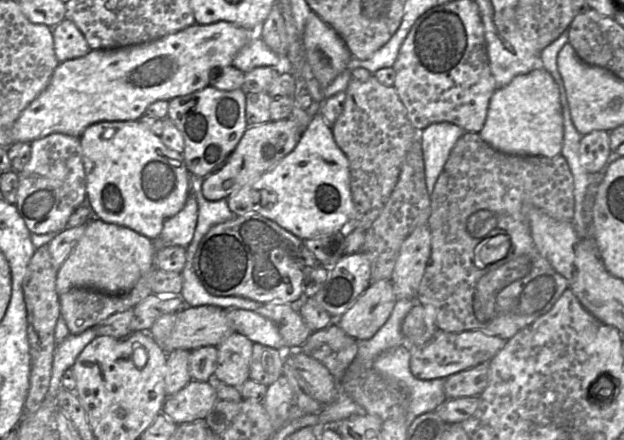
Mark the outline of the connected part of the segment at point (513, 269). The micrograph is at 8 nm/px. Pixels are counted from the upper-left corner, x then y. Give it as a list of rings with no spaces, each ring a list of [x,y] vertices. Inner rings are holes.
[[[465,132],[462,139],[464,142],[464,150],[459,165],[457,168],[452,168],[449,171],[442,171],[435,183],[434,190],[430,195],[431,214],[428,220],[428,226],[431,232],[431,255],[421,280],[416,300],[418,303],[434,307],[436,311],[436,324],[439,330],[450,333],[479,330],[508,341],[520,330],[530,326],[539,317],[550,311],[563,292],[568,289],[566,278],[555,271],[548,260],[538,251],[531,236],[527,214],[530,209],[538,208],[556,220],[572,222],[574,217],[573,176],[566,159],[562,155],[543,157],[504,154],[487,144],[481,138],[480,134],[475,132]],[[497,235],[506,235],[510,241],[510,250],[507,257],[496,263],[487,266],[484,265],[484,267],[477,267],[475,262],[476,251],[478,251],[478,248],[490,238]]]

